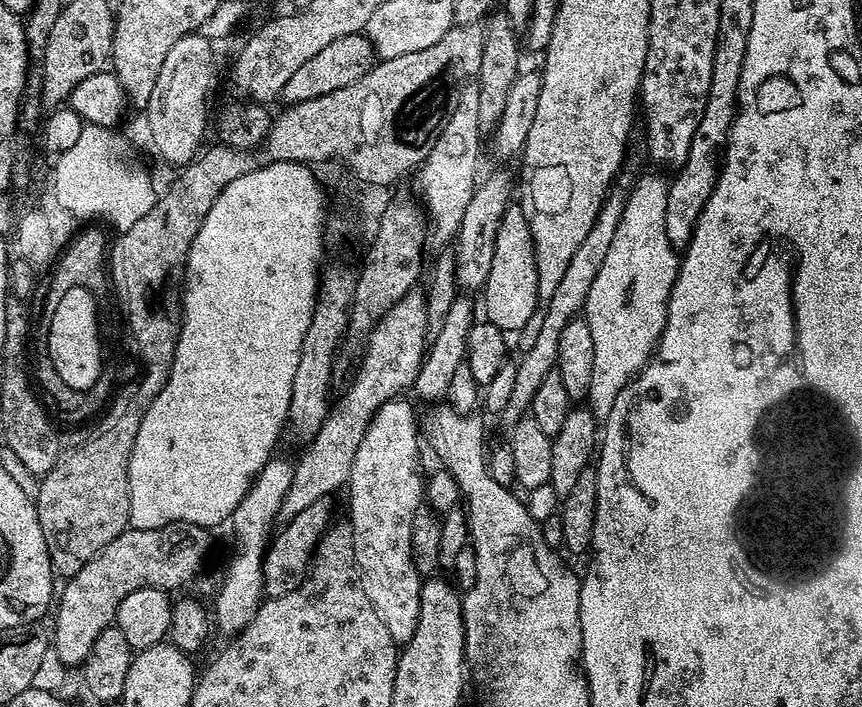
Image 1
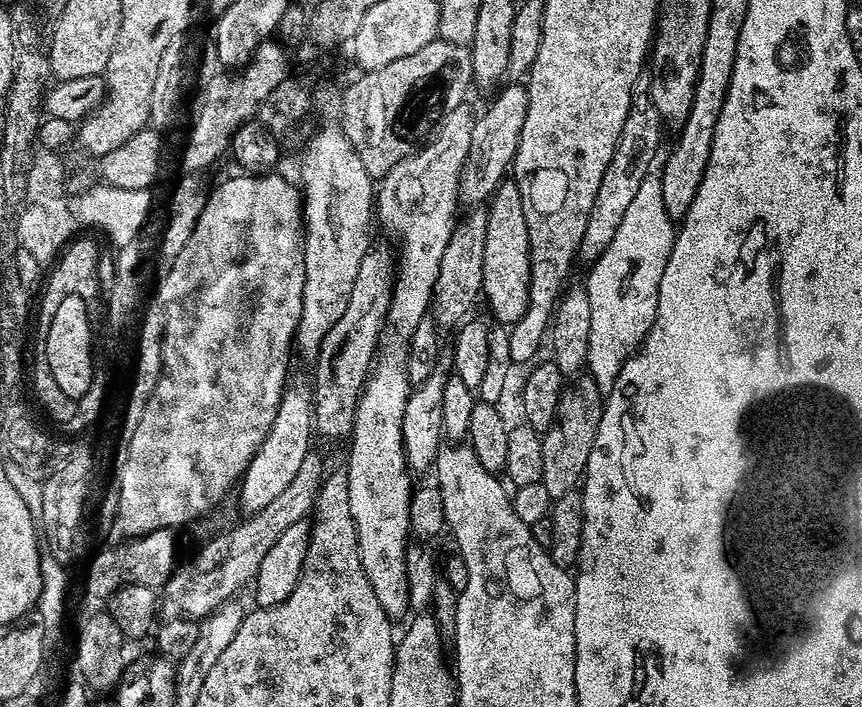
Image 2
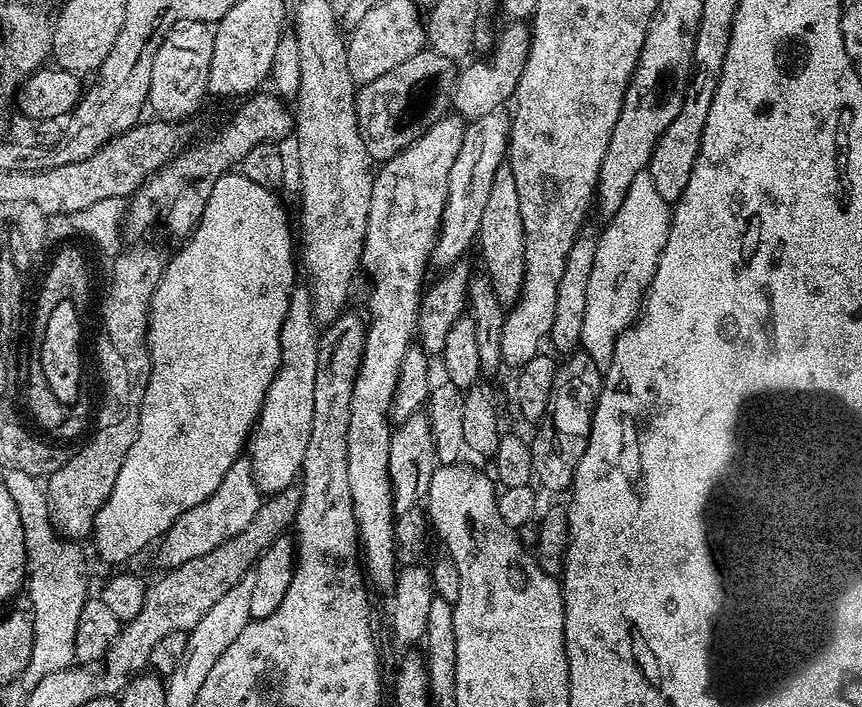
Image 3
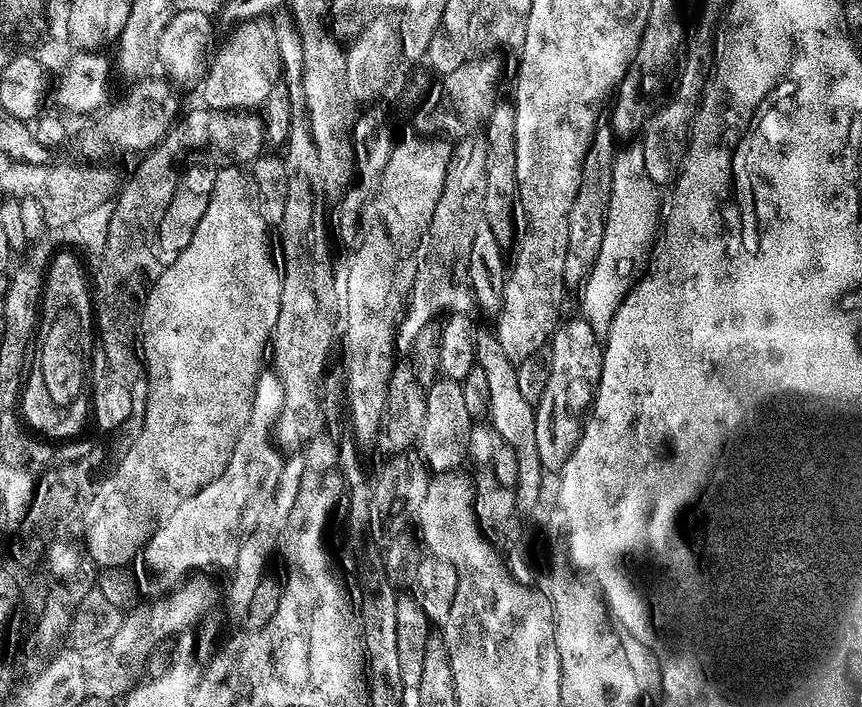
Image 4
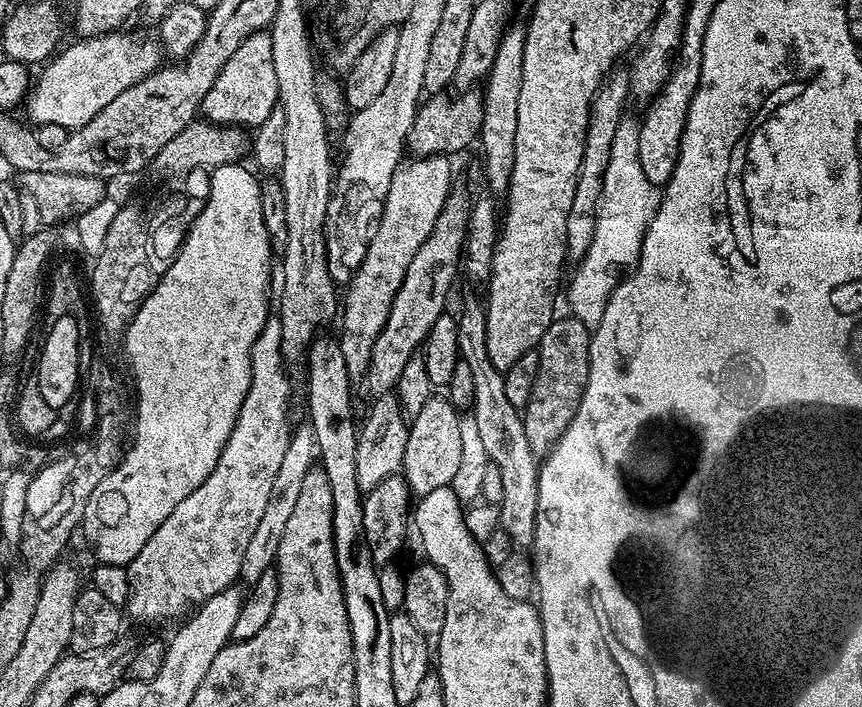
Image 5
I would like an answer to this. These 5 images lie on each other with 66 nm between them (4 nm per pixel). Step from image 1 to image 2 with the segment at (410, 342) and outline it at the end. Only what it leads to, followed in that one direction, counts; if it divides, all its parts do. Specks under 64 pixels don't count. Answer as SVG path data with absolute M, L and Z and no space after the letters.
M316 450L309 451L306 458L302 458L302 466L298 469L298 474L294 478L294 482L290 482L290 486L286 486L286 490L282 490L282 494L278 494L278 498L274 498L274 502L264 506L262 510L253 512L241 524L236 524L228 533L220 532L213 540L208 540L196 553L193 554L192 560L188 560L179 565L176 571L172 573L172 577L164 584L162 595L158 600L158 608L162 613L163 619L178 620L181 618L203 618L208 616L215 608L220 608L223 604L229 603L233 599L232 596L239 588L244 588L253 583L256 579L256 571L258 566L262 566L262 558L266 558L266 554L270 551L270 546L274 546L274 542L278 542L278 538L282 538L283 532L289 526L294 526L294 522L305 519L313 511L316 495L320 489L320 483L323 482L326 475L326 467L324 468L324 460L316 453Z

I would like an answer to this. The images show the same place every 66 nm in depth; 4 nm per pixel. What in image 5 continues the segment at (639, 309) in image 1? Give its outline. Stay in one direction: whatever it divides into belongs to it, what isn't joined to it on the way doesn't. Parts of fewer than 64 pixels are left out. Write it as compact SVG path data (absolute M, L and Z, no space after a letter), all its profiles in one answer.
M625 115L614 134L610 149L609 165L602 182L600 207L594 222L594 238L590 248L575 265L572 281L567 281L568 300L572 303L571 315L582 323L595 326L602 322L606 302L620 283L622 274L635 268L640 260L644 231L650 226L660 205L661 189L642 174L642 162L638 162L638 130L640 120Z

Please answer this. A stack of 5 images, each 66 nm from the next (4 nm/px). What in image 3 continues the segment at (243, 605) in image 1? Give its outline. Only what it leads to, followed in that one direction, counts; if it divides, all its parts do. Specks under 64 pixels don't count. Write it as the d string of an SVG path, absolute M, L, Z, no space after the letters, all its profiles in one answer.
M297 286L292 290L286 318L282 322L280 369L272 380L264 408L250 437L252 473L261 493L275 494L293 487L301 475L310 430L314 426L314 374L318 370L319 349L318 321L312 313L311 291Z

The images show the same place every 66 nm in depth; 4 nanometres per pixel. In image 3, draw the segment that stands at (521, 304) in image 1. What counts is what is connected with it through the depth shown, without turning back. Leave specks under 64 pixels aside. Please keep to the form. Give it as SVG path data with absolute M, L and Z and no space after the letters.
M507 162L498 166L494 182L490 185L490 195L482 210L479 248L484 255L483 269L494 286L494 294L498 294L498 302L505 306L516 304L526 274L526 238L522 226L522 206L518 203L518 185L514 182L514 170Z

